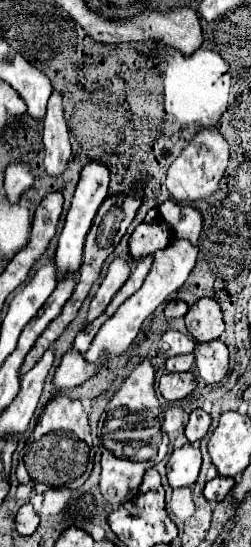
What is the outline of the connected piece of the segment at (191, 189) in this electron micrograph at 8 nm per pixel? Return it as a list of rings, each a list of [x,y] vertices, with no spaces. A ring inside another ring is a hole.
[[[216,130],[198,132],[196,138],[190,140],[186,150],[182,150],[182,154],[172,162],[168,170],[166,186],[168,186],[170,196],[176,202],[194,202],[194,200],[210,196],[218,188],[218,182],[222,180],[222,174],[228,166],[228,158],[230,158],[230,146],[220,136],[220,132]]]

